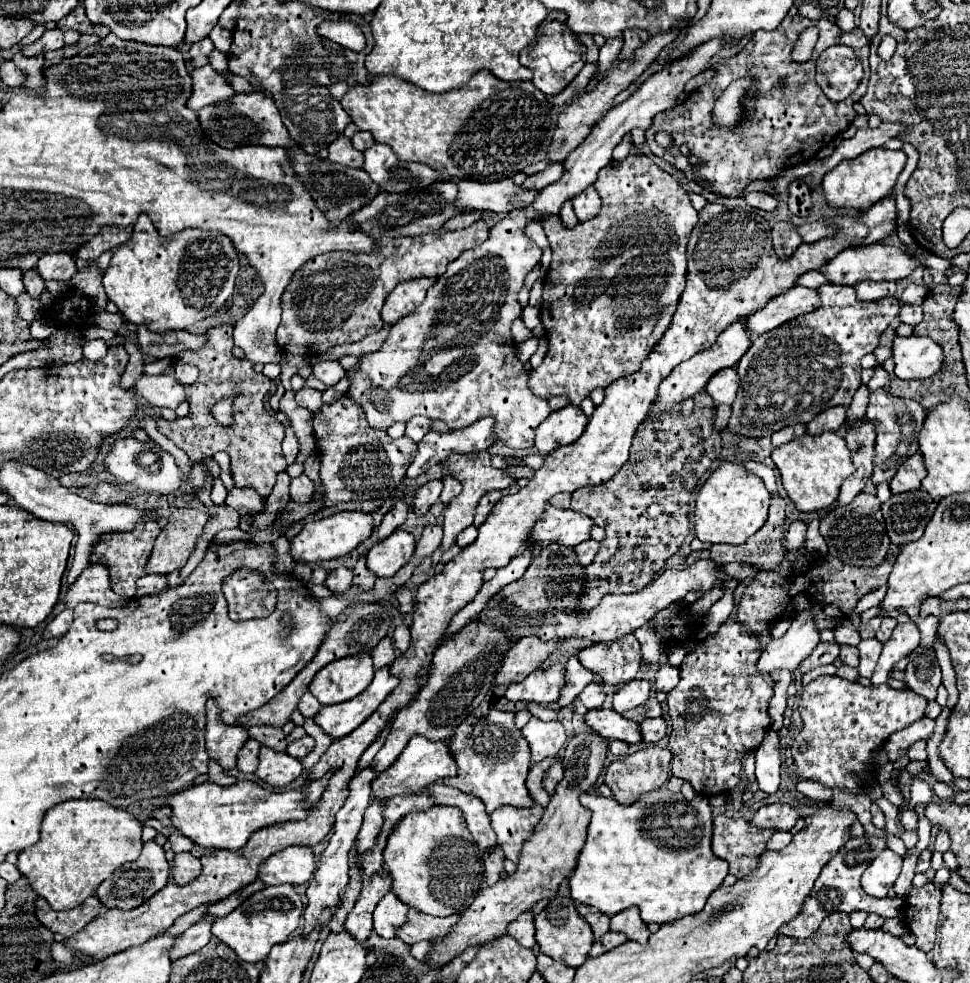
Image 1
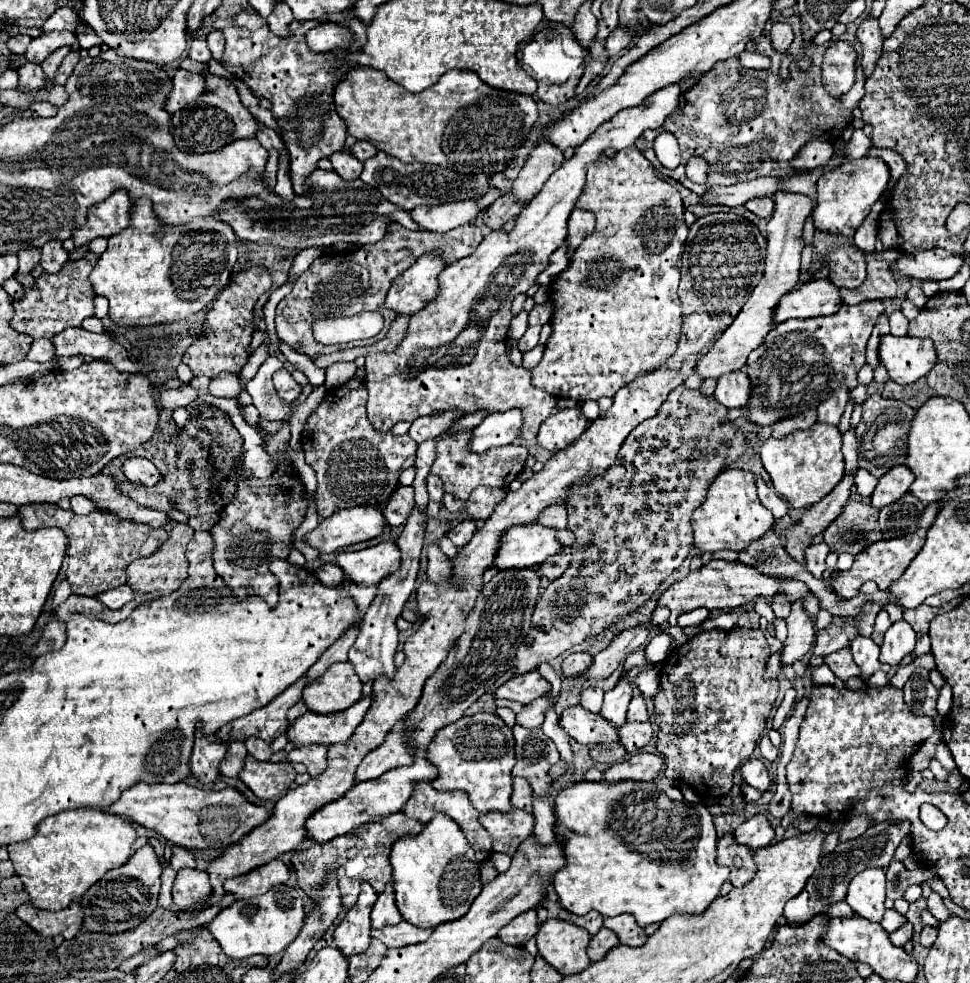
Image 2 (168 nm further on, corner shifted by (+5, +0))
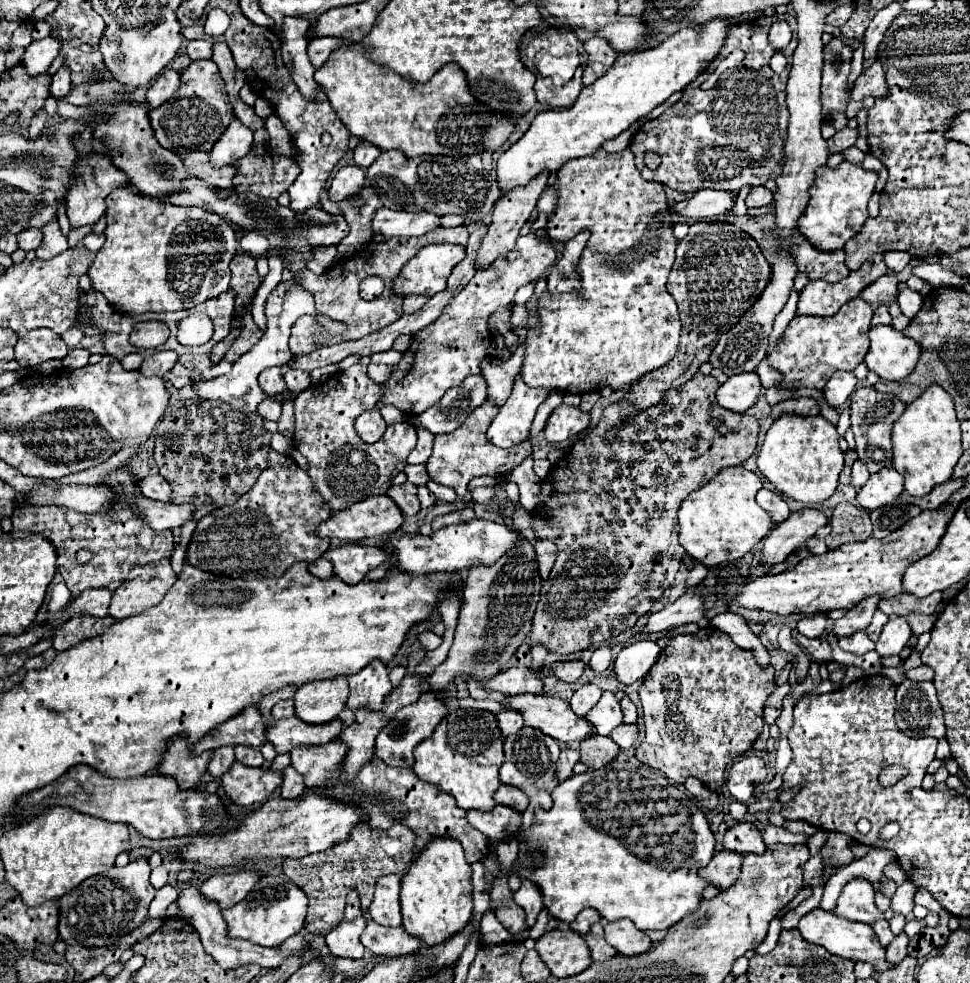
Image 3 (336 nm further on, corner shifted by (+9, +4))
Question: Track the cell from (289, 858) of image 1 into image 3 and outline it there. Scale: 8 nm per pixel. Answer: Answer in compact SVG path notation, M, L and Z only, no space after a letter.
M247 869L229 873L229 875L217 873L209 877L199 889L209 901L213 899L221 905L221 909L227 909L239 903L261 877L263 877L261 871L247 871Z

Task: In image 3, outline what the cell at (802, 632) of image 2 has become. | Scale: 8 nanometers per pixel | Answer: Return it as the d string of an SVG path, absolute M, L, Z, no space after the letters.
M817 613L817 615L805 615L803 619L797 621L797 631L805 637L821 637L827 629L827 619L823 613Z

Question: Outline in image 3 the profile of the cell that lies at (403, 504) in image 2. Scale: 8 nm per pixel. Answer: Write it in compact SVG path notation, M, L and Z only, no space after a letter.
M405 483L401 487L391 487L387 491L387 497L391 497L401 513L407 515L417 515L419 513L419 499L417 499L417 487L413 483Z

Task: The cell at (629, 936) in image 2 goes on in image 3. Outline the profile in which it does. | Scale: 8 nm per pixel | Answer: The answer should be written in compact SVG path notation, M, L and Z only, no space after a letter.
M629 919L607 923L605 939L621 955L639 955L651 947L651 939L641 929L637 929Z

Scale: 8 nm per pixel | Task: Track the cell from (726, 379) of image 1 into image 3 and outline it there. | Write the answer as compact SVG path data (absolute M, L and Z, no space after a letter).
M739 373L729 377L717 389L717 403L723 409L745 413L761 395L761 381L757 373Z

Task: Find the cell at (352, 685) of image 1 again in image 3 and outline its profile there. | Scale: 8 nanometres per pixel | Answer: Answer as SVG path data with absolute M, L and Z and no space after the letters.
M337 675L337 679L321 679L313 683L305 683L297 689L293 701L297 717L305 723L321 725L339 717L345 709L349 697L349 685L345 675Z

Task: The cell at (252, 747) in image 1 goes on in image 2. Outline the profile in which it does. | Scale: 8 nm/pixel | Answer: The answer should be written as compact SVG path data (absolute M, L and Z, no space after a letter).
M229 743L229 749L227 749L227 755L223 757L221 765L219 765L219 771L221 775L225 777L237 777L241 767L243 767L243 761L247 757L247 751L245 751L245 743Z

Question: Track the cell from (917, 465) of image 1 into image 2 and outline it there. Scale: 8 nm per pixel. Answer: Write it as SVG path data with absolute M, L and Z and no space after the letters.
M897 465L897 467L889 469L879 479L879 483L871 495L871 505L881 509L885 505L895 503L897 499L901 499L909 491L913 479L915 479L915 475L905 465Z

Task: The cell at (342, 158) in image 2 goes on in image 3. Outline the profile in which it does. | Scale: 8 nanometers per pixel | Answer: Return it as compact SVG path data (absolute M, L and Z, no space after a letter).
M345 165L339 171L335 171L331 187L329 187L329 199L341 201L349 195L355 195L365 183L365 171L357 165Z

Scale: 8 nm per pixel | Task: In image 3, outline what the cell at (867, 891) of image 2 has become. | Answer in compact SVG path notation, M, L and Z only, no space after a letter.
M855 877L843 887L843 891L837 899L835 913L839 917L847 917L851 921L863 921L863 923L871 925L873 931L877 931L877 937L881 937L882 947L887 948L889 941L894 938L889 929L889 921L875 905L873 885L863 877Z

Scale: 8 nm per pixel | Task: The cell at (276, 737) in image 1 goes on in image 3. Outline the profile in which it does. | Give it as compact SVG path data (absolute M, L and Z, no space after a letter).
M245 745L235 747L235 757L237 757L237 761L241 761L249 767L261 767L263 761L265 761L257 747L245 747Z

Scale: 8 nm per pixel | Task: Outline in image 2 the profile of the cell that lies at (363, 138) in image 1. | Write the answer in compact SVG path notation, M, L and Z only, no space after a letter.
M357 141L353 147L351 147L351 153L353 157L357 157L359 161L367 161L369 157L373 157L377 153L375 145L369 143L369 141Z

